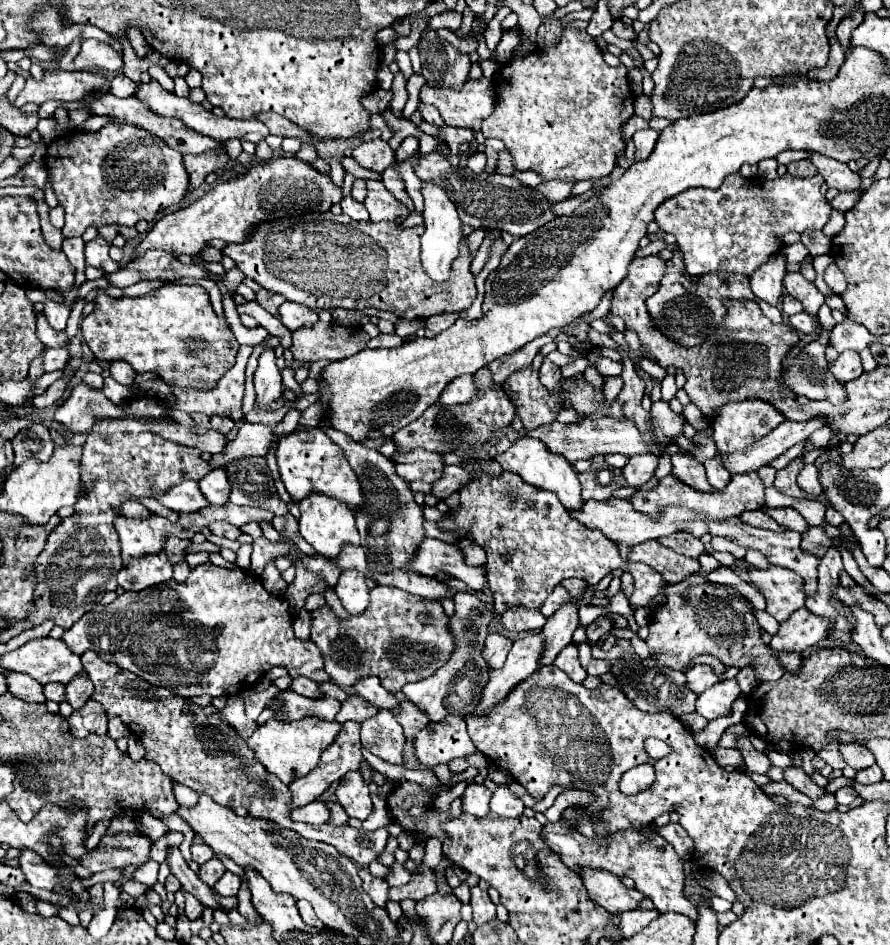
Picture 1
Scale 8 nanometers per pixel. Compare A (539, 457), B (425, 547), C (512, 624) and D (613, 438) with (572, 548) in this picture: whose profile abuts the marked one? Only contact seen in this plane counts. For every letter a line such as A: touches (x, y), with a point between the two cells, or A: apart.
A: touches (539, 488)
B: touches (486, 574)
C: touches (519, 606)
D: apart

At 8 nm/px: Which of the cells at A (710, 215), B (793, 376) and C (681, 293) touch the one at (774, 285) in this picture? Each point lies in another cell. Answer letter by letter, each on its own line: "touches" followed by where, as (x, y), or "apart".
A: touches (764, 262)
B: apart
C: touches (751, 288)

